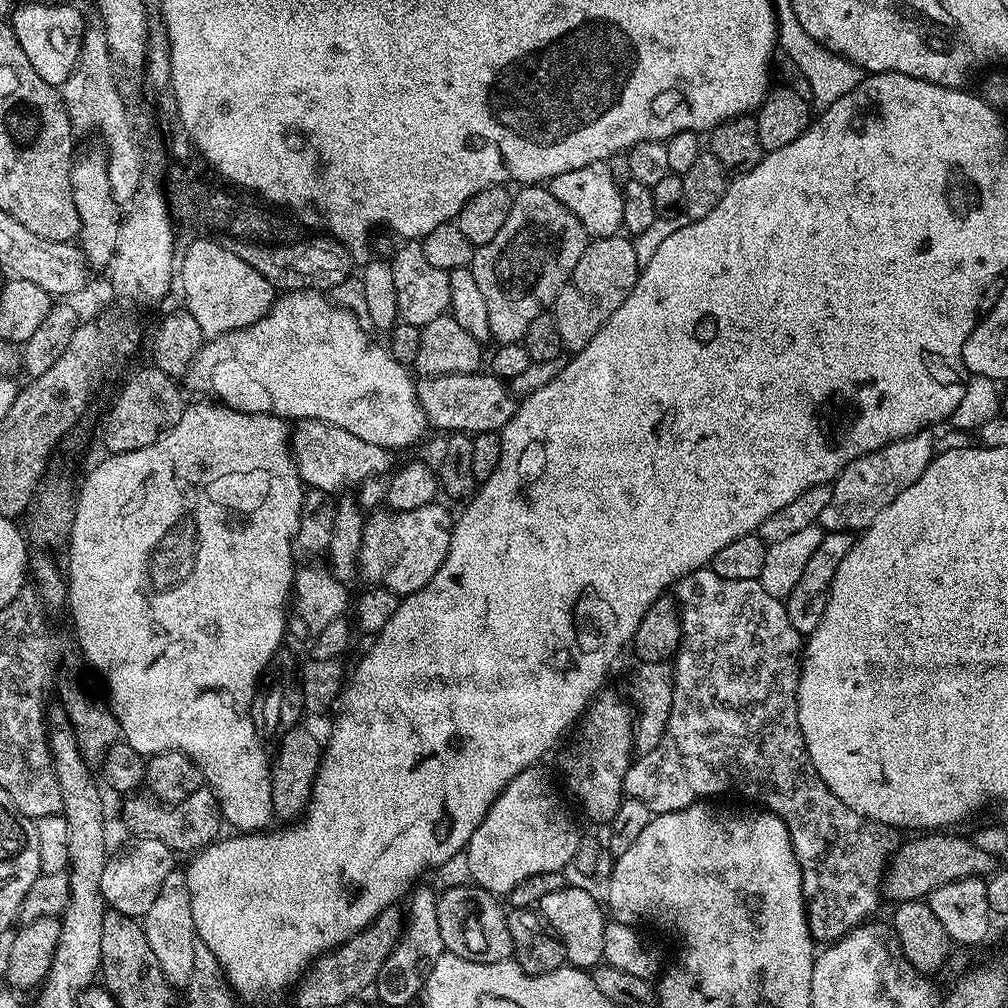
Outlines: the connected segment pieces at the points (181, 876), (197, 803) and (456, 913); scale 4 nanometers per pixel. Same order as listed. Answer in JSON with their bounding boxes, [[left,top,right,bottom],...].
[[142,870,198,989],[124,786,222,854],[436,886,513,963]]

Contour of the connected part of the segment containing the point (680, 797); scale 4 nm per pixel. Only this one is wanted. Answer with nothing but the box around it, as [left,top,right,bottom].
[624,566,902,942]

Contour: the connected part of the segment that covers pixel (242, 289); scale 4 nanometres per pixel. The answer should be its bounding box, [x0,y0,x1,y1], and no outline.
[178,240,274,338]

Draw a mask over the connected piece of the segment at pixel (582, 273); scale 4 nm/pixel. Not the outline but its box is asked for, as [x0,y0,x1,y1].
[550,235,642,353]

